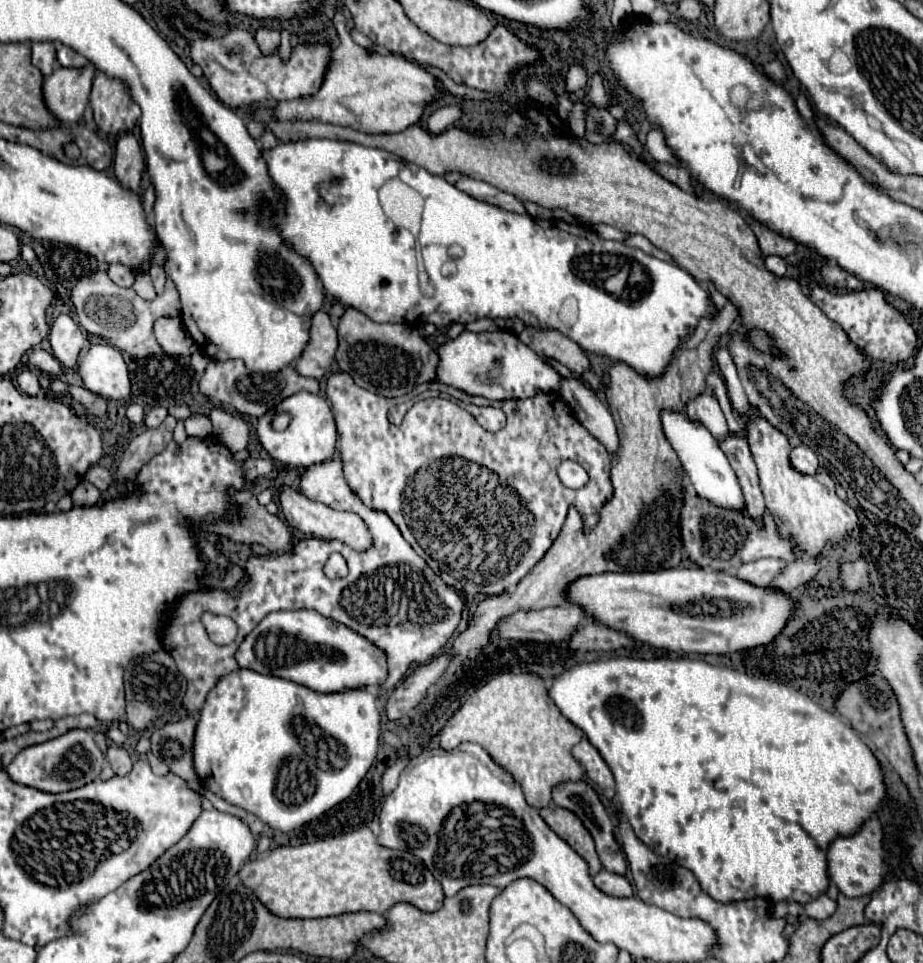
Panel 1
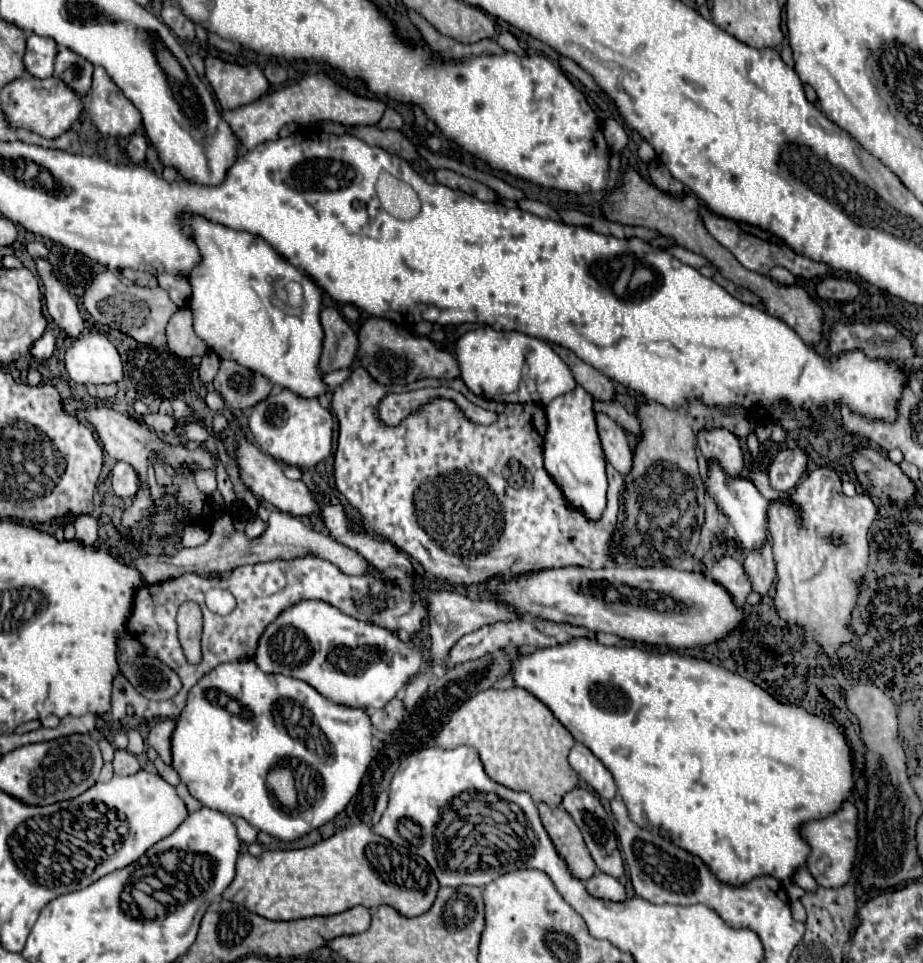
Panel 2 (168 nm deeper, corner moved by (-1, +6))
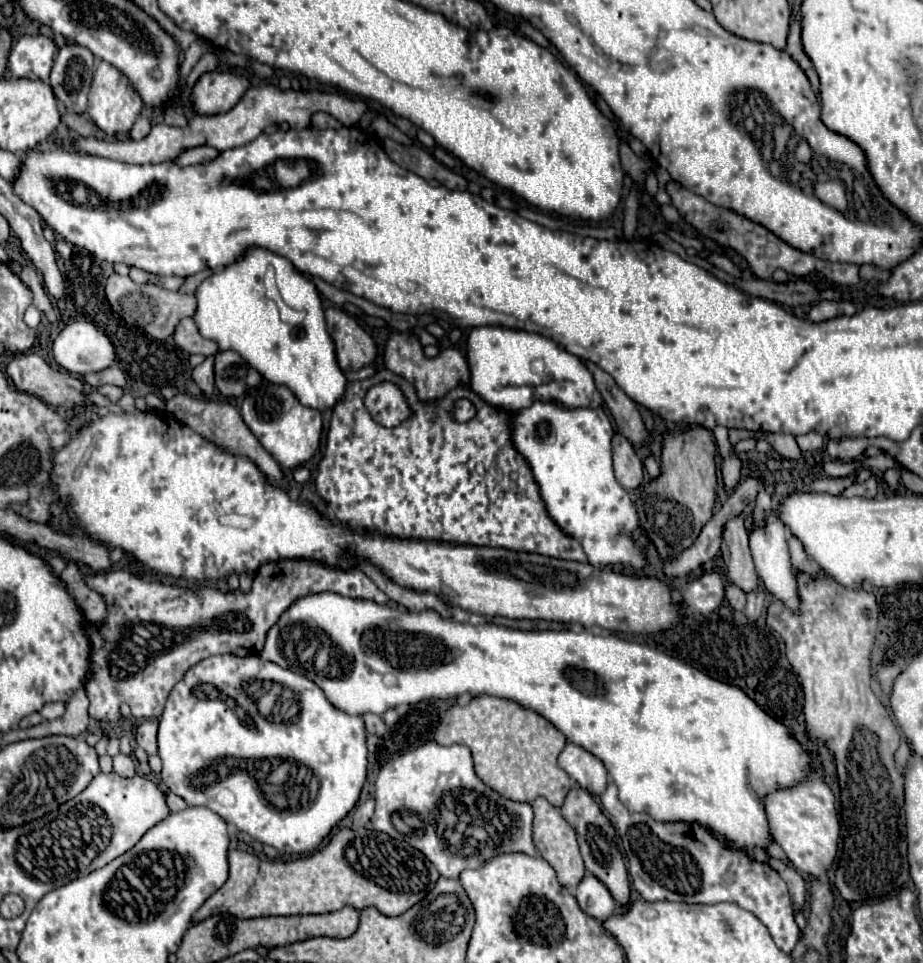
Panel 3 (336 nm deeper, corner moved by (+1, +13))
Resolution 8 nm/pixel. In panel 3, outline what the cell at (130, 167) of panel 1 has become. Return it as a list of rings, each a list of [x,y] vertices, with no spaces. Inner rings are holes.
[[[140,115],[140,117],[138,117],[138,121],[134,123],[134,127],[132,127],[130,135],[132,135],[132,139],[134,139],[134,141],[138,141],[138,139],[146,137],[148,133],[150,133],[150,119],[148,119],[146,115]]]

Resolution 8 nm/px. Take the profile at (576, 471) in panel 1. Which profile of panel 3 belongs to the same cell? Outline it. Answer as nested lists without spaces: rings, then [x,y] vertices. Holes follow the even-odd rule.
[[[536,401],[528,409],[514,413],[514,449],[526,457],[534,479],[538,483],[542,501],[552,521],[570,537],[582,543],[588,563],[594,567],[630,567],[642,571],[648,565],[648,557],[632,541],[632,531],[638,529],[638,509],[630,499],[630,493],[620,487],[612,469],[612,441],[614,429],[604,409],[566,409],[558,403]]]

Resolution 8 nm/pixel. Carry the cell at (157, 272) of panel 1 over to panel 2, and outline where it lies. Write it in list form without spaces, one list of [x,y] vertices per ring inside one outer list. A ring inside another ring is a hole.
[[[160,274],[158,276],[158,286],[164,288],[170,294],[174,304],[178,304],[180,308],[186,306],[188,298],[190,298],[190,284],[188,284],[188,280],[182,280],[182,278],[172,276],[172,274]]]

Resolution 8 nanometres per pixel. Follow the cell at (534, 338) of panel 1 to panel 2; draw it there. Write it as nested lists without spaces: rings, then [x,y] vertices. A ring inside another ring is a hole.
[[[552,344],[552,350],[568,364],[574,380],[586,390],[590,392],[594,398],[600,398],[600,400],[612,400],[614,396],[614,386],[610,382],[608,376],[604,376],[602,372],[596,372],[596,368],[592,368],[588,362],[580,360],[572,350],[568,348],[562,348],[558,344]]]

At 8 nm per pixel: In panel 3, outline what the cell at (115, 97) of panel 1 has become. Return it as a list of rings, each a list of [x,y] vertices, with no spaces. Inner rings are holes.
[[[102,61],[94,71],[92,89],[88,95],[88,115],[92,117],[92,121],[106,133],[126,133],[132,129],[134,121],[142,113],[142,107],[142,97],[138,95],[134,85],[130,85],[128,77],[114,69],[110,63]]]

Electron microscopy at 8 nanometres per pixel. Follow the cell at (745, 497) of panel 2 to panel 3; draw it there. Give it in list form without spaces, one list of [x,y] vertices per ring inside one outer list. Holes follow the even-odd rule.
[[[776,513],[770,515],[766,527],[762,529],[754,529],[750,533],[750,551],[754,557],[754,565],[756,565],[756,573],[764,585],[764,589],[770,593],[772,599],[782,601],[790,611],[798,611],[800,605],[800,597],[798,597],[798,583],[796,583],[796,573],[794,567],[790,563],[790,553],[788,553],[788,543],[786,543],[786,529],[784,525],[778,521]]]

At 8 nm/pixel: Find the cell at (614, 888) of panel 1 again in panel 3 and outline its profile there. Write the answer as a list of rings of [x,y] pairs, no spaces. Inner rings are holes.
[[[586,873],[584,879],[580,881],[576,889],[576,901],[588,917],[594,917],[600,921],[608,919],[616,909],[616,901],[612,899],[610,891],[590,873]]]

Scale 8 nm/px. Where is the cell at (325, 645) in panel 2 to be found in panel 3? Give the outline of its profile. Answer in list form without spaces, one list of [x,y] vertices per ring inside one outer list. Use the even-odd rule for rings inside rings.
[[[314,593],[314,595],[302,597],[286,609],[286,613],[278,619],[278,623],[268,631],[266,645],[260,653],[260,659],[272,661],[280,667],[288,667],[290,671],[294,671],[298,675],[310,677],[310,681],[314,681],[326,693],[328,701],[336,709],[342,709],[344,713],[350,713],[350,715],[364,715],[364,713],[384,715],[388,709],[398,707],[398,705],[414,705],[414,703],[424,701],[424,699],[456,699],[460,695],[470,695],[470,697],[494,695],[494,697],[510,699],[510,701],[514,701],[514,703],[518,703],[526,709],[534,709],[536,713],[546,717],[560,733],[564,733],[564,737],[568,741],[584,747],[594,757],[598,757],[604,763],[604,767],[608,769],[614,783],[618,785],[618,799],[622,801],[622,805],[626,805],[626,809],[644,811],[658,821],[698,821],[700,825],[714,831],[718,837],[726,839],[732,847],[742,849],[742,851],[746,851],[748,847],[766,849],[768,841],[772,841],[770,833],[768,833],[768,821],[766,821],[766,811],[764,811],[764,805],[762,805],[762,797],[766,793],[774,791],[776,787],[796,785],[798,781],[806,779],[810,753],[802,749],[802,745],[794,739],[794,735],[790,735],[786,725],[782,725],[774,717],[766,715],[738,687],[720,683],[720,681],[704,675],[700,669],[694,669],[692,665],[686,665],[686,663],[682,663],[674,657],[668,657],[662,651],[650,649],[650,647],[634,643],[634,641],[624,641],[616,635],[594,635],[590,631],[580,631],[580,633],[572,633],[572,631],[520,631],[520,629],[510,629],[510,627],[496,625],[496,623],[490,623],[490,621],[472,625],[472,623],[456,621],[452,617],[442,617],[438,611],[430,611],[430,609],[420,611],[420,613],[410,613],[410,611],[400,613],[398,609],[394,609],[390,605],[378,605],[374,601],[342,597],[338,593],[318,593],[318,595]],[[322,647],[328,647],[328,663],[326,663],[324,669],[318,671],[316,665],[314,665],[314,659],[316,659],[316,653]]]

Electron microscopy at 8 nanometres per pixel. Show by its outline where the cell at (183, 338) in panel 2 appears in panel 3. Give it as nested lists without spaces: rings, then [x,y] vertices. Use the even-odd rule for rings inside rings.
[[[186,317],[180,321],[180,325],[176,327],[174,331],[174,341],[176,345],[182,349],[182,351],[188,351],[188,353],[202,353],[206,357],[210,355],[216,355],[220,351],[218,343],[210,341],[210,339],[204,339],[200,333],[198,333],[198,327],[196,323]]]

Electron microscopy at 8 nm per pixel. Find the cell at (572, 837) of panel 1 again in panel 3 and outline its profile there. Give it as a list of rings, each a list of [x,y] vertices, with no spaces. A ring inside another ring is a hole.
[[[538,797],[532,803],[532,809],[534,809],[534,827],[532,827],[534,845],[536,845],[538,853],[540,853],[540,857],[544,857],[556,869],[558,881],[560,881],[562,887],[574,889],[580,883],[580,879],[584,877],[584,873],[586,873],[574,829],[564,821],[564,817],[560,815],[560,809],[552,807],[544,797]]]

